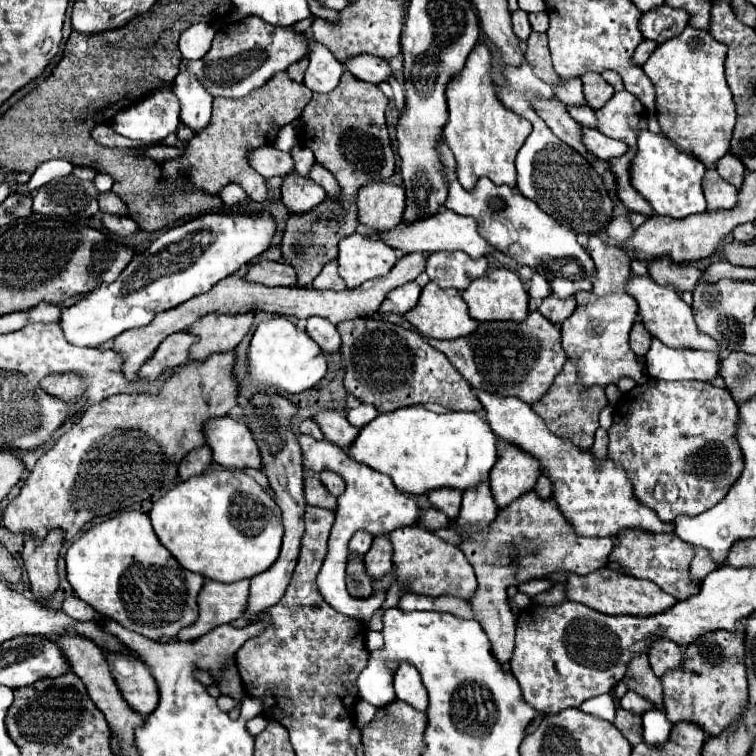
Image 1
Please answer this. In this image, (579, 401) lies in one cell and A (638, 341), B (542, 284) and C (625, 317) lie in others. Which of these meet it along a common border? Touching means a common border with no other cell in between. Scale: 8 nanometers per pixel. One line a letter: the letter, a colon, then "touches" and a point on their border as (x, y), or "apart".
A: apart
B: apart
C: touches (580, 379)

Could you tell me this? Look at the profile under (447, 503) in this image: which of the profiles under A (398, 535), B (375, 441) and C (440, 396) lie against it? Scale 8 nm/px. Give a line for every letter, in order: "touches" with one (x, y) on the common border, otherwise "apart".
A: apart
B: touches (443, 487)
C: apart

